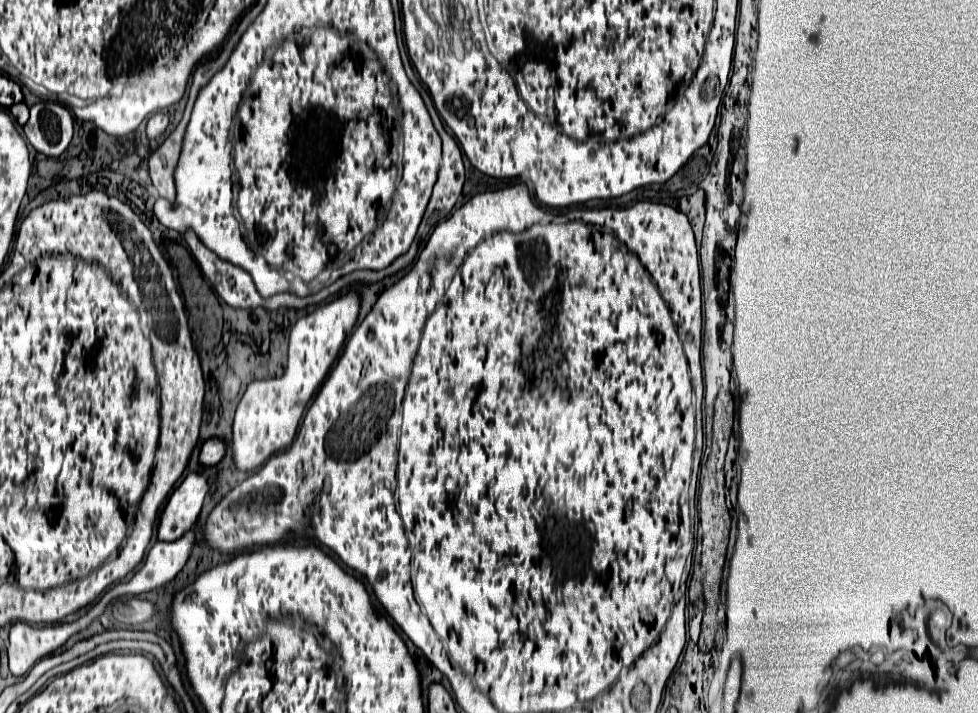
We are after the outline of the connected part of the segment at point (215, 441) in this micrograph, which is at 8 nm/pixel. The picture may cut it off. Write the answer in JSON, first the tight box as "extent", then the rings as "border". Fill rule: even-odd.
{"extent":[199,438,225,466],"border":[[[209,438],[199,452],[201,466],[215,466],[225,456],[225,444],[219,438]]]}

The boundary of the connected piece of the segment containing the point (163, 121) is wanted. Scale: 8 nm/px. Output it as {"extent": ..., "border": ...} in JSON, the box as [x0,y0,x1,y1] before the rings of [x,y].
{"extent":[147,112,169,140],"border":[[[165,112],[153,114],[153,116],[149,118],[149,122],[147,122],[147,138],[149,138],[149,140],[159,138],[159,136],[165,132],[167,124],[169,124],[169,118],[167,118]]]}

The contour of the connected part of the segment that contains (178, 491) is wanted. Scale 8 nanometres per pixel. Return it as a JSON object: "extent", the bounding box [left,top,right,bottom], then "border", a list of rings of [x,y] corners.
{"extent":[157,474,209,542],"border":[[[189,474],[169,496],[157,526],[159,542],[175,542],[193,528],[201,512],[209,484],[201,474]]]}

